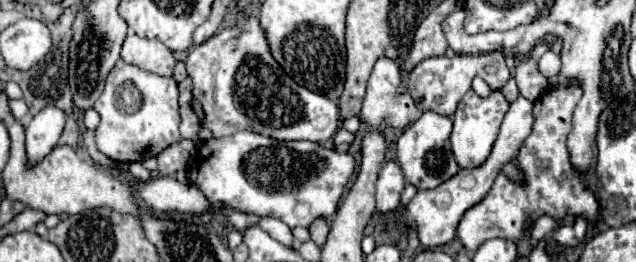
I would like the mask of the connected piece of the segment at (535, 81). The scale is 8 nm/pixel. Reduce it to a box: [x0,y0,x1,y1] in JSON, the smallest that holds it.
[514,43,548,101]

